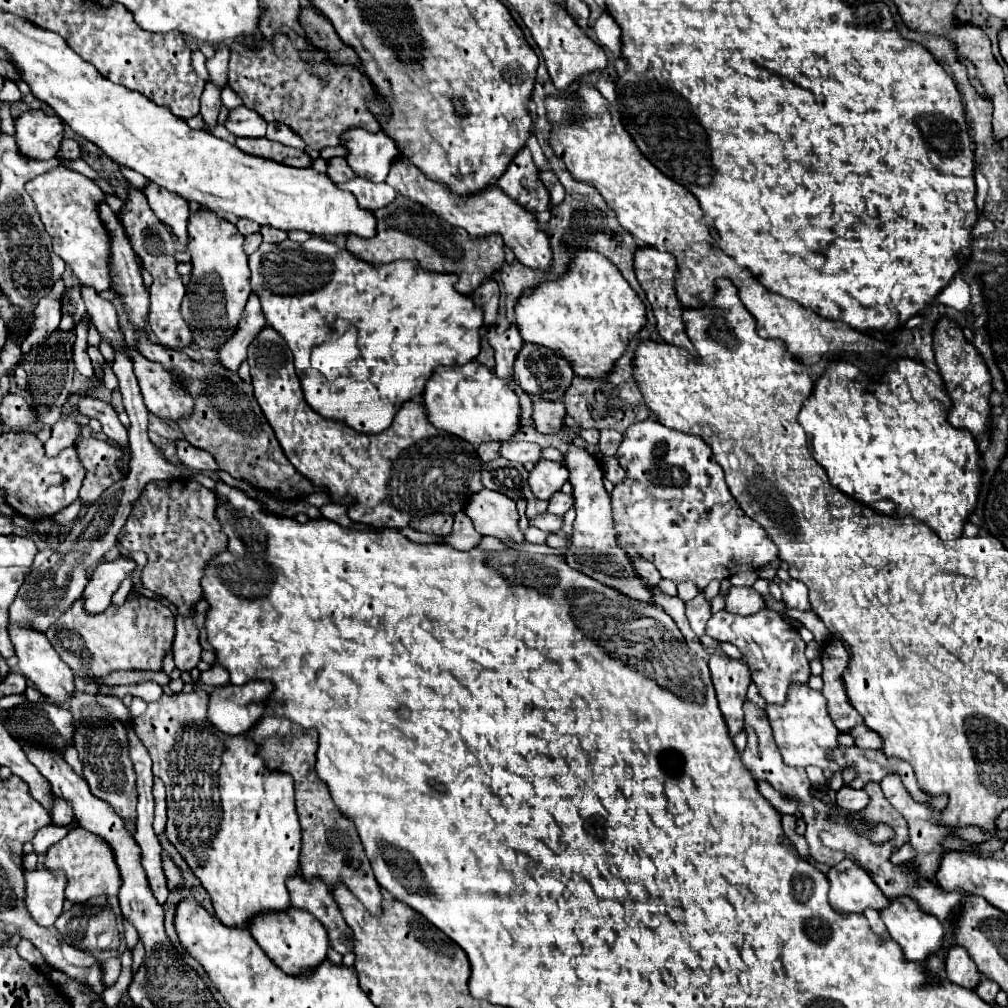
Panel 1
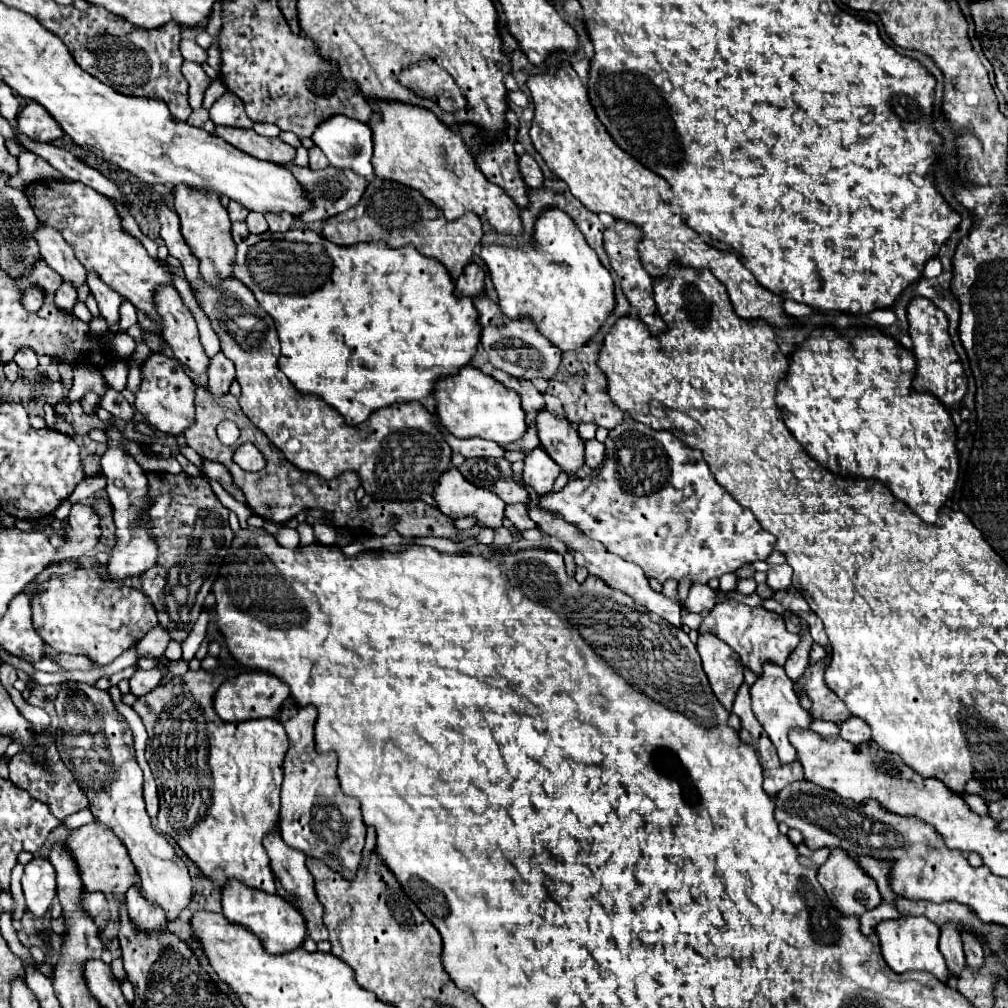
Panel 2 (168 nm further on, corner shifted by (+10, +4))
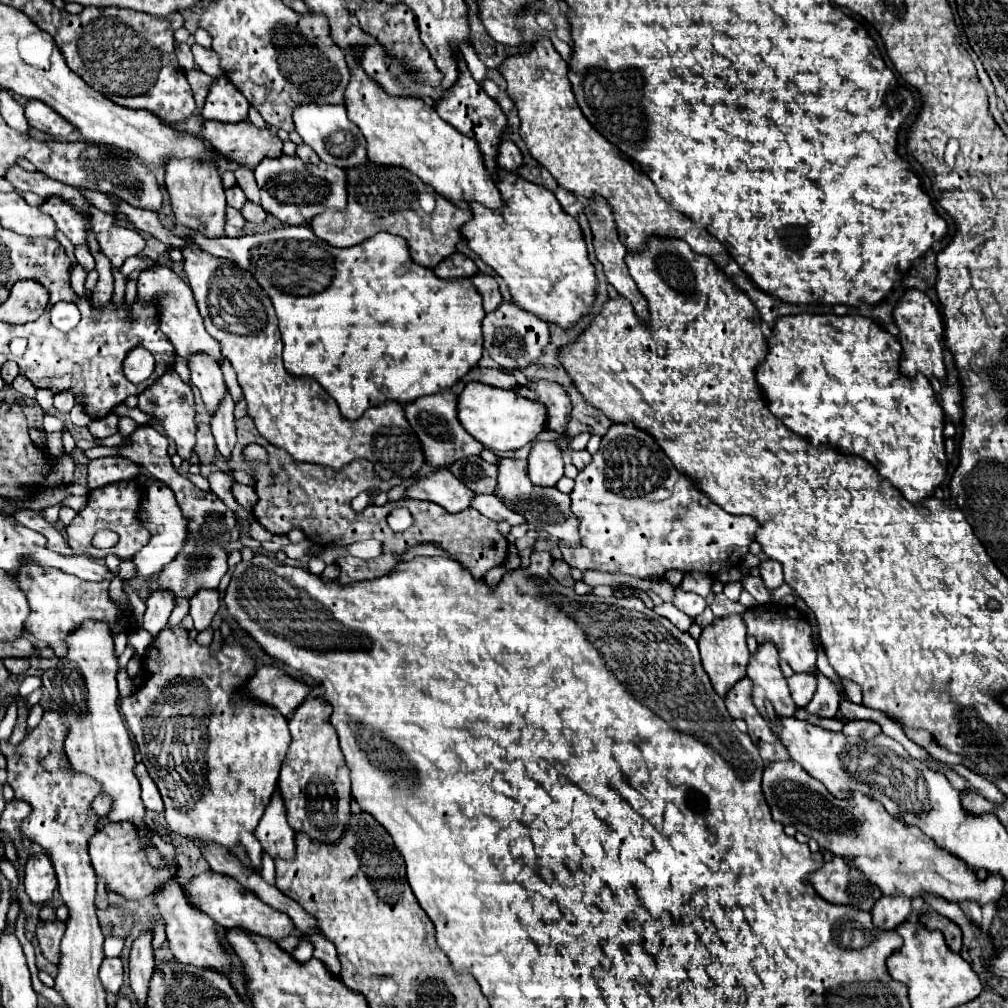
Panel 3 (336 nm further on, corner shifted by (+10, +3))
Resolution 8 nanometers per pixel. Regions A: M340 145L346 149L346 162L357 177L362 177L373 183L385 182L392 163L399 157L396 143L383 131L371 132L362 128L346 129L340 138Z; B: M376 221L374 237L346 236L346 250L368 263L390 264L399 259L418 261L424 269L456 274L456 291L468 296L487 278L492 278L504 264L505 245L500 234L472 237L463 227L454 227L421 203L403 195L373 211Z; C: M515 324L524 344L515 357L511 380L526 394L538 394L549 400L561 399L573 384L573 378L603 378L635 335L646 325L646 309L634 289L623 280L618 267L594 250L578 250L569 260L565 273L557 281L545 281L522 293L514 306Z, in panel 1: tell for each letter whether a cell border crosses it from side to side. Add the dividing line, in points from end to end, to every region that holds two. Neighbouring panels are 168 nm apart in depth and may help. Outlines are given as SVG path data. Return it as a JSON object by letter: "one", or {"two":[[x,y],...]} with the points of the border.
{"A":"one","B":"one","C":{"two":[[525,342],[541,344],[563,356],[570,363],[575,375]]}}

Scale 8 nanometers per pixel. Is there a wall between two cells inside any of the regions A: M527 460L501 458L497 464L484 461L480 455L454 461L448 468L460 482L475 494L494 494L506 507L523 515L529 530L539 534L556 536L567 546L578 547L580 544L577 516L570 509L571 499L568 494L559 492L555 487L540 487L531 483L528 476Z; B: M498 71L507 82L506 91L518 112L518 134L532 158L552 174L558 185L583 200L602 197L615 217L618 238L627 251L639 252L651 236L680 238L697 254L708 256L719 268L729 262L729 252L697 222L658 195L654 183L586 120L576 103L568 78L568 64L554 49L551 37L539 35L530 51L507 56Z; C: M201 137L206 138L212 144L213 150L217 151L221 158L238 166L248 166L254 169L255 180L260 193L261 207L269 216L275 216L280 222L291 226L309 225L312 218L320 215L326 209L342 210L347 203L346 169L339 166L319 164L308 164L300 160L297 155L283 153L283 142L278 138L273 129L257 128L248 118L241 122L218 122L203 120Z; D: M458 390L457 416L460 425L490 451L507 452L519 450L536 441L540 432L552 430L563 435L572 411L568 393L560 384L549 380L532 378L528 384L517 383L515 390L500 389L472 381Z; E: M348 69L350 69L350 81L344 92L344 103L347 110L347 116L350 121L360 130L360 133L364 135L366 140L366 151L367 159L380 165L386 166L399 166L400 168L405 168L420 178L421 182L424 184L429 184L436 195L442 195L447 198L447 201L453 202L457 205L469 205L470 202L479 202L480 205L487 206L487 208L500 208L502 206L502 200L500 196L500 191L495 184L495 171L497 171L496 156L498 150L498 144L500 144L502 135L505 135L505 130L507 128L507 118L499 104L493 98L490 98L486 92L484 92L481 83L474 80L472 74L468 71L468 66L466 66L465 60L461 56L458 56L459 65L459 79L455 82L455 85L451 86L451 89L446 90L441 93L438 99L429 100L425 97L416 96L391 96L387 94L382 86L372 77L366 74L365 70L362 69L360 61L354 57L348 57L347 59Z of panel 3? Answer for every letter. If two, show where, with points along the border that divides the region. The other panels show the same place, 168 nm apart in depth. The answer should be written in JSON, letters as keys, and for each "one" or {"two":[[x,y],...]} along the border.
{"A":{"two":[[495,464],[497,470],[493,493]]},"B":"one","C":{"two":[[283,153],[277,157],[265,157],[254,169]]},"D":{"two":[[514,391],[527,399],[539,401],[546,408],[545,427],[547,429]]},"E":{"two":[[432,100],[435,111],[444,120],[475,141],[483,163],[493,177]]}}

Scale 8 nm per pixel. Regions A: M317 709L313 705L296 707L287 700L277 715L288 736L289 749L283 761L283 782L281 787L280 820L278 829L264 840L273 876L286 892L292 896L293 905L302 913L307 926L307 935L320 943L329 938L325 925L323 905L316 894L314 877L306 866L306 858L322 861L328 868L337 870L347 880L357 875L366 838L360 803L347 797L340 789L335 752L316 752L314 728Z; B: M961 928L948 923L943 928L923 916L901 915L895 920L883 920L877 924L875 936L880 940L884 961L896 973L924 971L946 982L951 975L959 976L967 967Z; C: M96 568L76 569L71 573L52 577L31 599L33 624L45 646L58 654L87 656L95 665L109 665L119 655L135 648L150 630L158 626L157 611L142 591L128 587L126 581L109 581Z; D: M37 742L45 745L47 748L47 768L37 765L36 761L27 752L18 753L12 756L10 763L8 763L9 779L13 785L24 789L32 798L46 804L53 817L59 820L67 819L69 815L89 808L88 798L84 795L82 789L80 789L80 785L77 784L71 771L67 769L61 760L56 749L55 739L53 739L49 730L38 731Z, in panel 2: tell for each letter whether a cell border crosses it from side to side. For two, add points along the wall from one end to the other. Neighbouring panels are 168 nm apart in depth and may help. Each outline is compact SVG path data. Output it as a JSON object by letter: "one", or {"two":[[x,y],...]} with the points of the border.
{"A":{"two":[[278,829],[279,835],[286,844],[300,850],[307,856]]},"B":{"two":[[941,928],[938,937],[938,949],[945,961],[947,970],[951,974]]},"C":"one","D":"one"}

